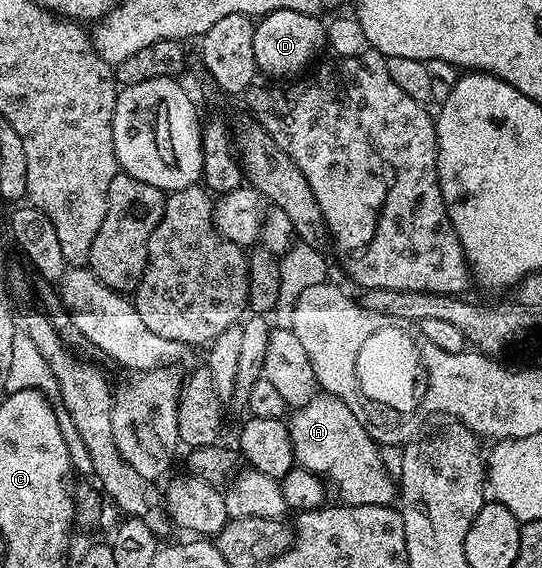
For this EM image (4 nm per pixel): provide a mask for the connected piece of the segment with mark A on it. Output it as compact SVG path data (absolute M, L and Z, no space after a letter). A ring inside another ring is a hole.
M318 394L288 417L296 467L324 478L341 504L387 504L395 500L395 480L385 469L382 449L339 398Z

